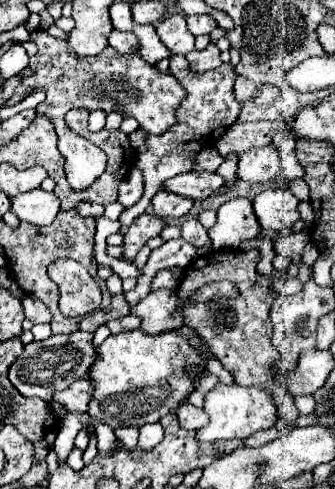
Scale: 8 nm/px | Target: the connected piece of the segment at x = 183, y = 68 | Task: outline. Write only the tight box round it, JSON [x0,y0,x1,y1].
[120,55,240,227]

